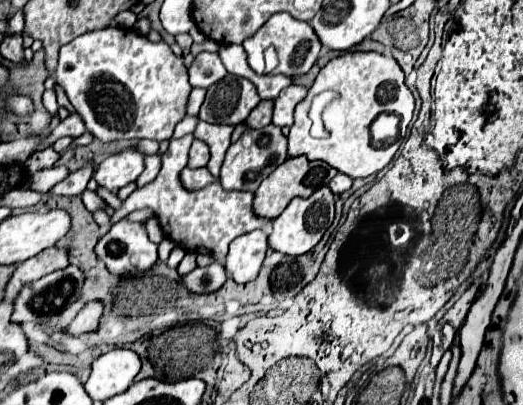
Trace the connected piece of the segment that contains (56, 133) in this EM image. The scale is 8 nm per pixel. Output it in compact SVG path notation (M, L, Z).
M77 113L75 115L69 115L65 121L61 121L41 143L37 143L37 147L35 147L35 151L43 151L43 149L47 149L47 147L51 147L57 139L61 139L61 137L71 137L71 139L75 139L75 137L79 137L79 135L83 135L85 133L85 127L83 127L83 121L77 117Z

